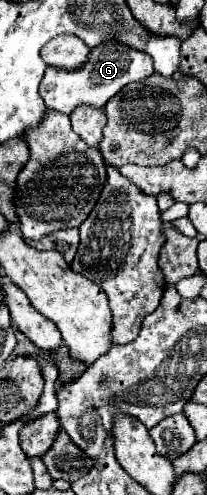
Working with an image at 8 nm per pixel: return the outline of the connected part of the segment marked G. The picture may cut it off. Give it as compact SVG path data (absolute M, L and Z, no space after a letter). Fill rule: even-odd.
M102 44L98 48L90 48L90 56L86 64L82 64L82 68L62 70L48 66L40 84L40 96L48 108L58 110L62 114L72 114L78 106L104 108L106 102L126 84L144 80L152 72L152 58L148 54L138 52L134 48L126 48L124 44Z

